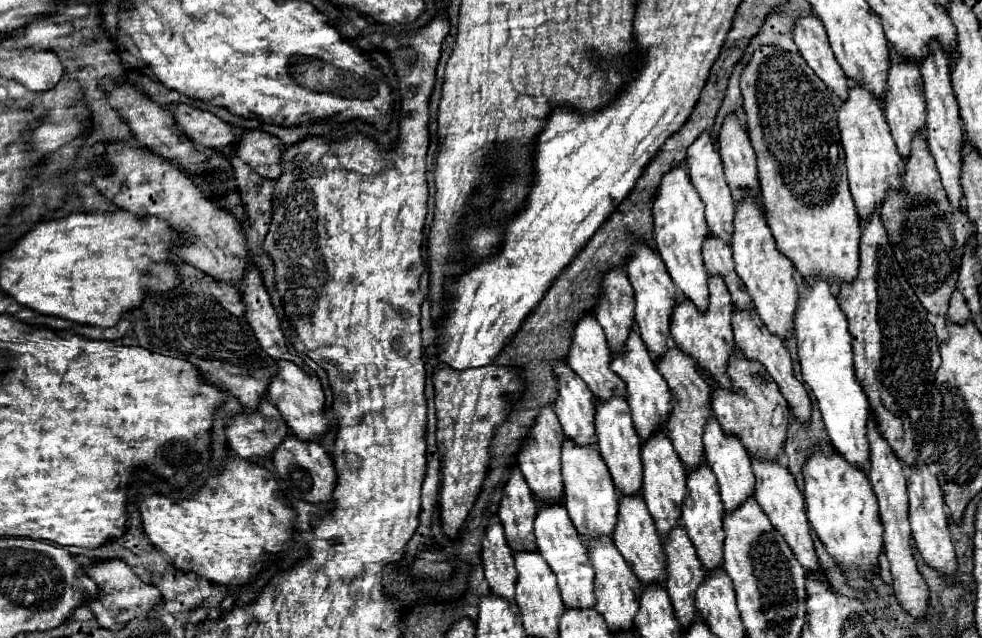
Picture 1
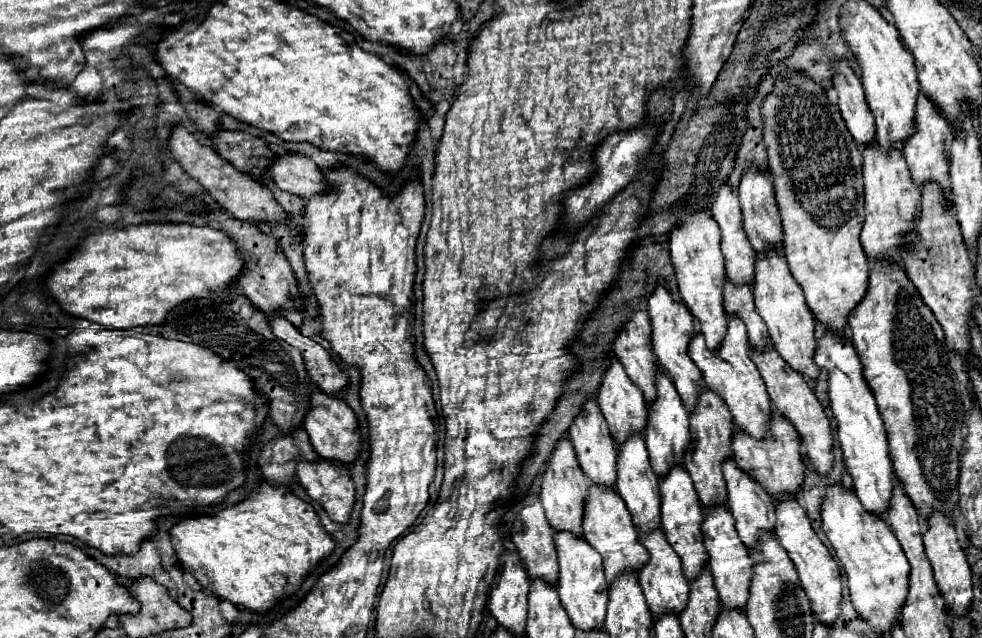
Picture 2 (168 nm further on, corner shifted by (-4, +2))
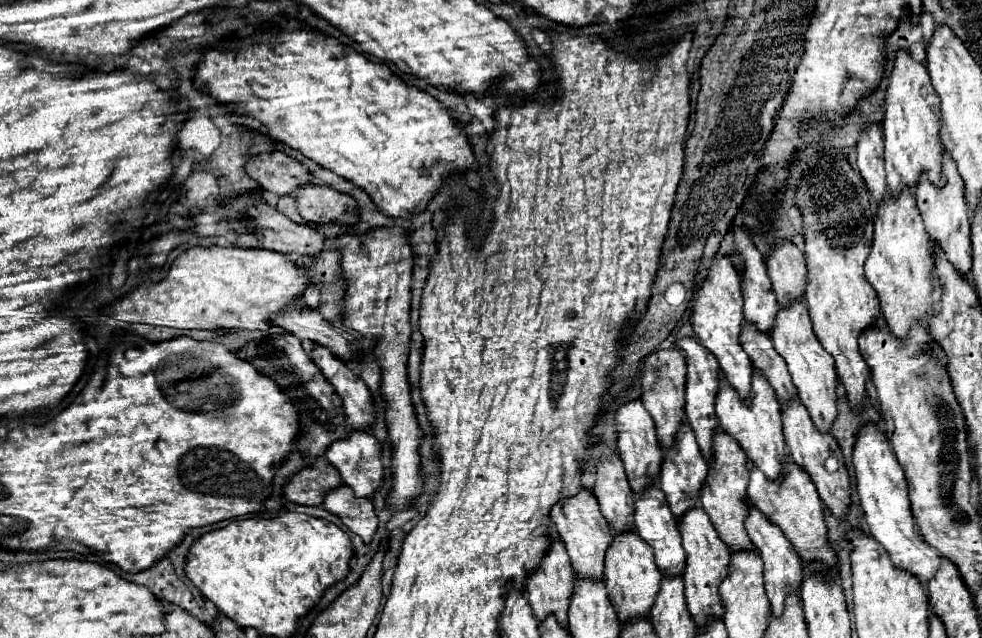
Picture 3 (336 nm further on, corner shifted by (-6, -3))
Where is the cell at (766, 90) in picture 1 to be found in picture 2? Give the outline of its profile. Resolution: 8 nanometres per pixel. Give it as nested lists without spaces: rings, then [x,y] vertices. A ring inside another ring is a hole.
[[[792,74],[790,78],[782,78],[776,82],[774,86],[774,94],[770,94],[764,102],[762,102],[762,116],[764,116],[764,142],[768,146],[768,162],[770,162],[770,176],[774,180],[774,190],[776,190],[776,200],[778,200],[778,208],[780,208],[780,216],[782,216],[782,226],[784,226],[784,254],[790,266],[792,276],[796,278],[796,282],[802,286],[804,296],[806,296],[806,304],[812,310],[814,318],[828,328],[830,332],[840,332],[844,334],[844,328],[848,324],[848,314],[852,308],[856,308],[856,304],[864,298],[866,290],[868,290],[868,276],[870,276],[870,264],[868,258],[862,250],[860,244],[860,228],[864,224],[864,184],[862,184],[862,156],[860,156],[860,148],[854,142],[854,138],[850,136],[838,108],[828,100],[826,92],[812,82],[806,74]]]

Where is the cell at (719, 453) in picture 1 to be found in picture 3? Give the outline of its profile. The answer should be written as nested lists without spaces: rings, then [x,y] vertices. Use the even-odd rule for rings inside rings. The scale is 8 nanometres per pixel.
[[[752,503],[750,505],[750,513],[744,521],[746,533],[754,545],[754,549],[760,553],[762,561],[764,561],[764,583],[766,583],[766,595],[770,599],[772,611],[778,615],[782,613],[782,605],[784,605],[784,597],[790,589],[798,591],[798,581],[802,581],[802,559],[798,557],[796,549],[790,545],[790,541],[786,539],[786,535],[782,533],[782,529],[778,525],[774,525],[760,509],[756,509]]]

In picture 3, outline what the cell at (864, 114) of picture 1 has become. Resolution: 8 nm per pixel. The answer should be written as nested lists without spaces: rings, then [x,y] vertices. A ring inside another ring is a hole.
[[[904,187],[898,197],[888,193],[878,205],[874,221],[874,241],[864,265],[866,279],[876,289],[886,325],[896,337],[906,337],[914,321],[926,323],[928,313],[938,311],[940,285],[934,273],[930,237],[916,207],[914,189]]]

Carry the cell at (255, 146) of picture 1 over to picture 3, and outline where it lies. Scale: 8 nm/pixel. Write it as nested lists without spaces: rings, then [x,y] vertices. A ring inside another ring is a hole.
[[[306,183],[294,189],[294,199],[298,213],[306,223],[336,223],[354,225],[358,221],[360,209],[354,197],[336,191],[332,185]]]

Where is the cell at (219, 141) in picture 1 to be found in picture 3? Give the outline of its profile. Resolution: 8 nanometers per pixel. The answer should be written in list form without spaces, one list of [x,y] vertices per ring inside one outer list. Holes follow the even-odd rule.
[[[282,151],[252,155],[246,163],[246,173],[260,185],[262,191],[288,195],[298,185],[310,181],[308,169]]]

